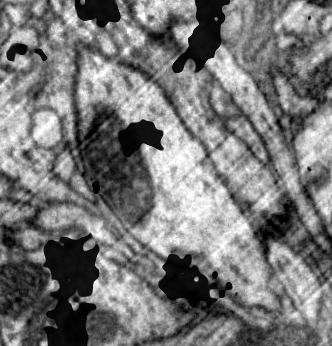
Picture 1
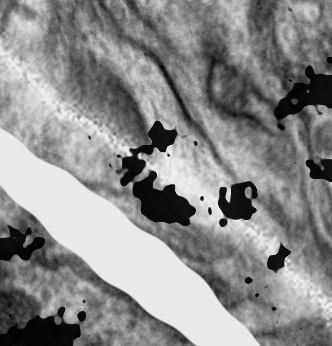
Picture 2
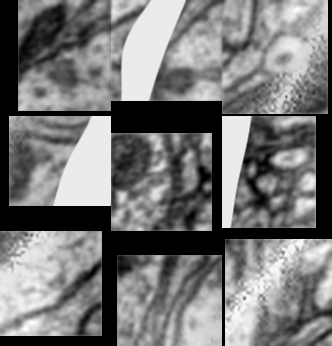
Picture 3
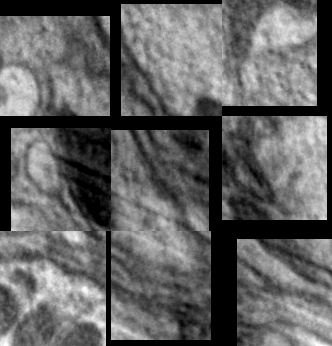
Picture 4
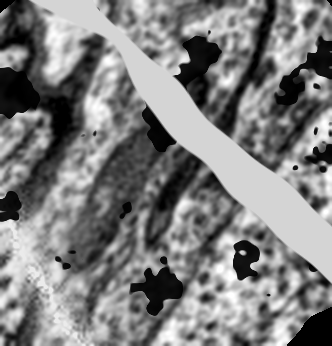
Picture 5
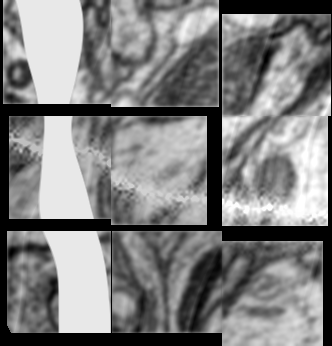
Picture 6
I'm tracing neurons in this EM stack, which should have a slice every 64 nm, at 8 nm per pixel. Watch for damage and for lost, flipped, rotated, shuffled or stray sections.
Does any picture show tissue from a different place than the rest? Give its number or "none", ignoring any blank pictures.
5

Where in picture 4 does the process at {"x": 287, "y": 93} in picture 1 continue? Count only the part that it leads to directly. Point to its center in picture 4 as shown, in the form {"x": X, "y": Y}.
{"x": 250, "y": 76}

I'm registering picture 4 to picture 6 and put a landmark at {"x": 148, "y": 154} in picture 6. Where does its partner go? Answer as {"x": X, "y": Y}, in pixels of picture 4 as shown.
{"x": 128, "y": 229}

